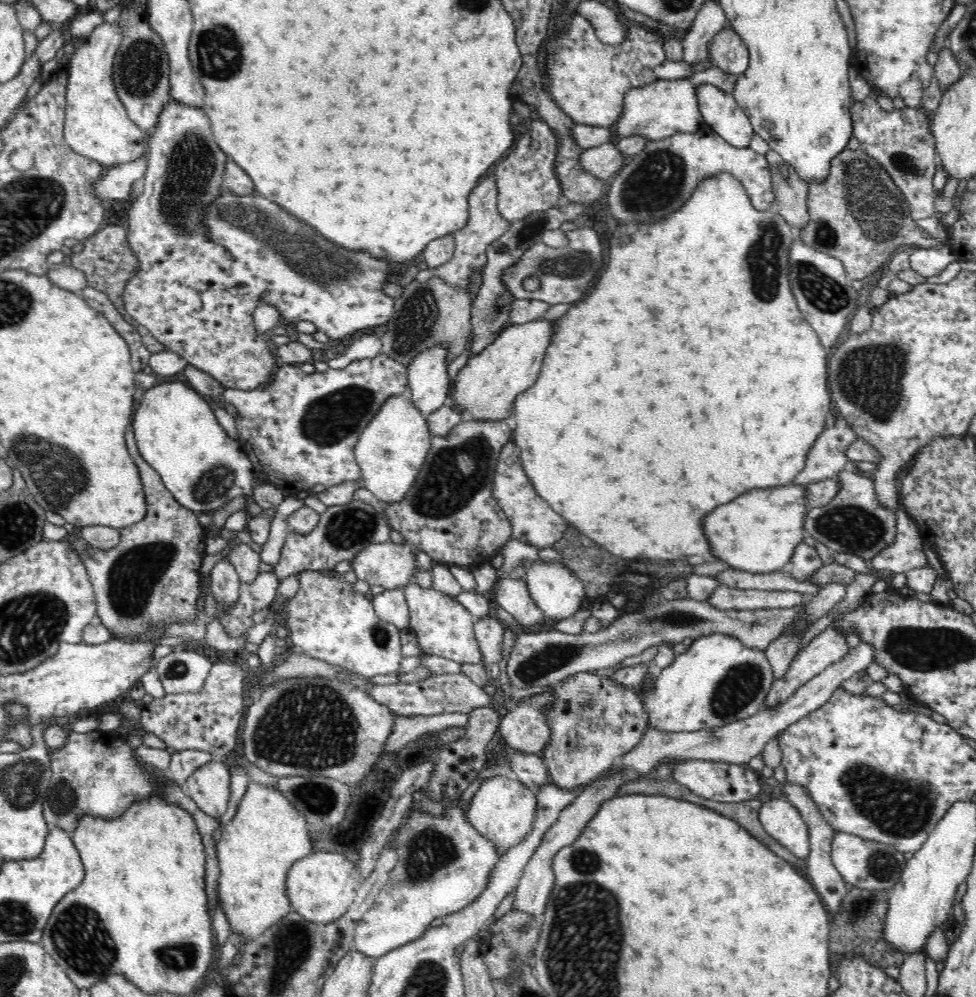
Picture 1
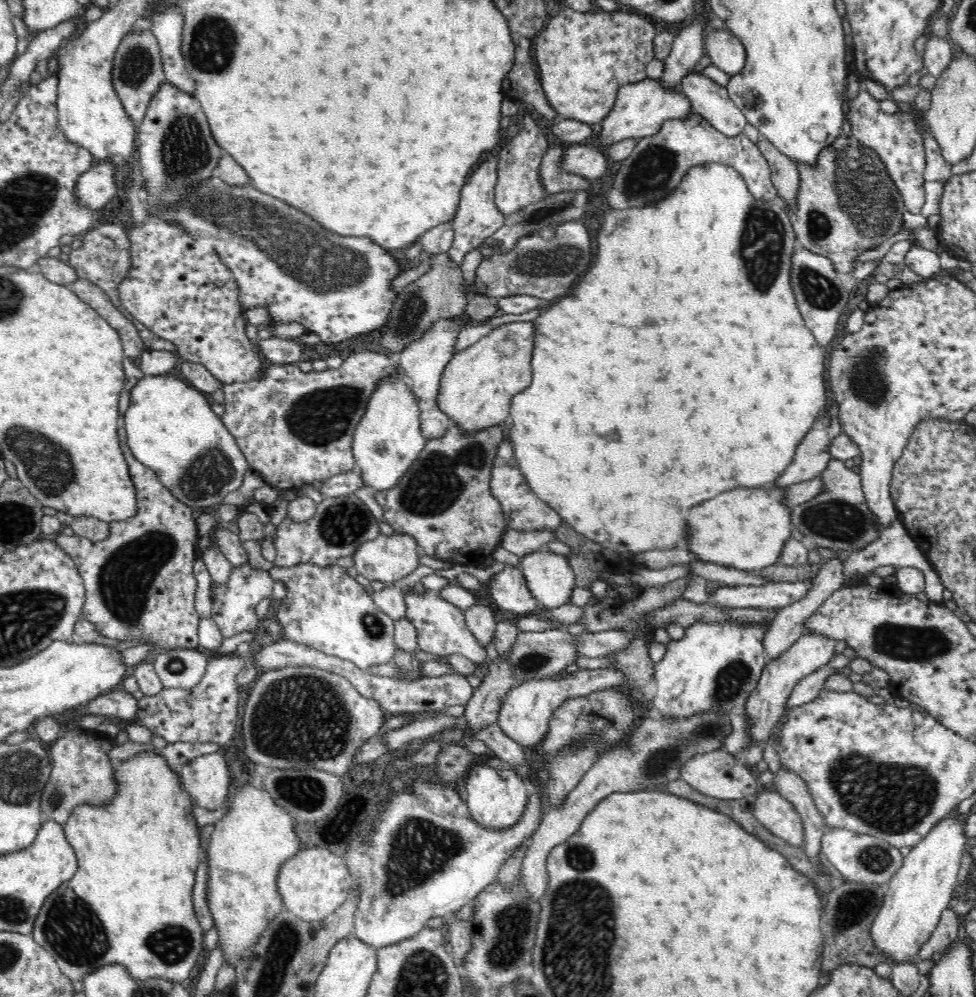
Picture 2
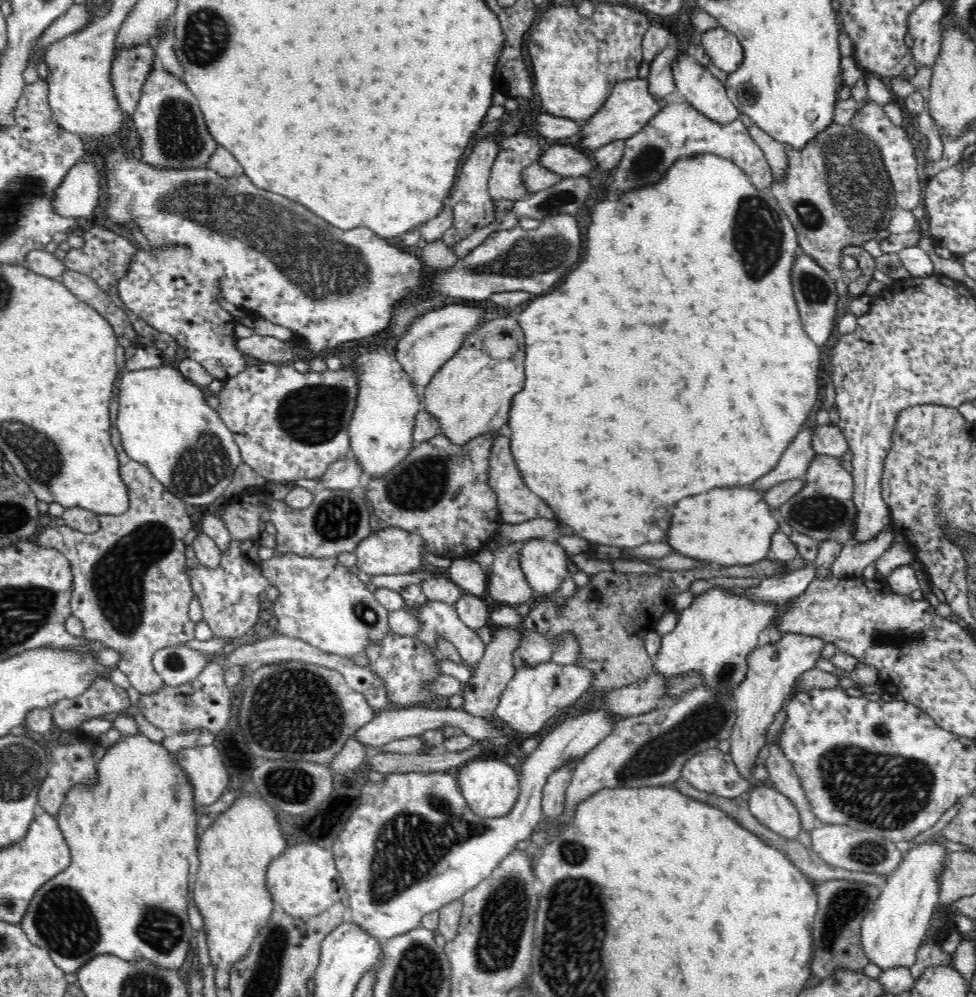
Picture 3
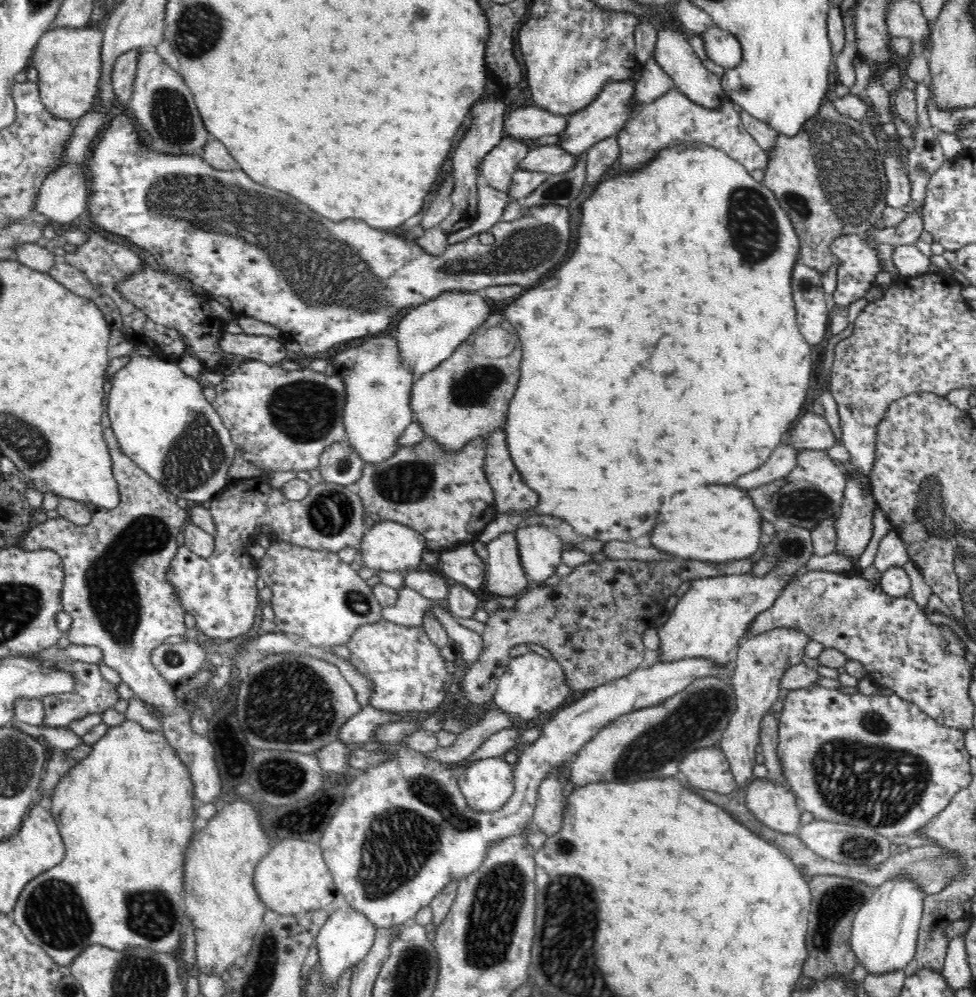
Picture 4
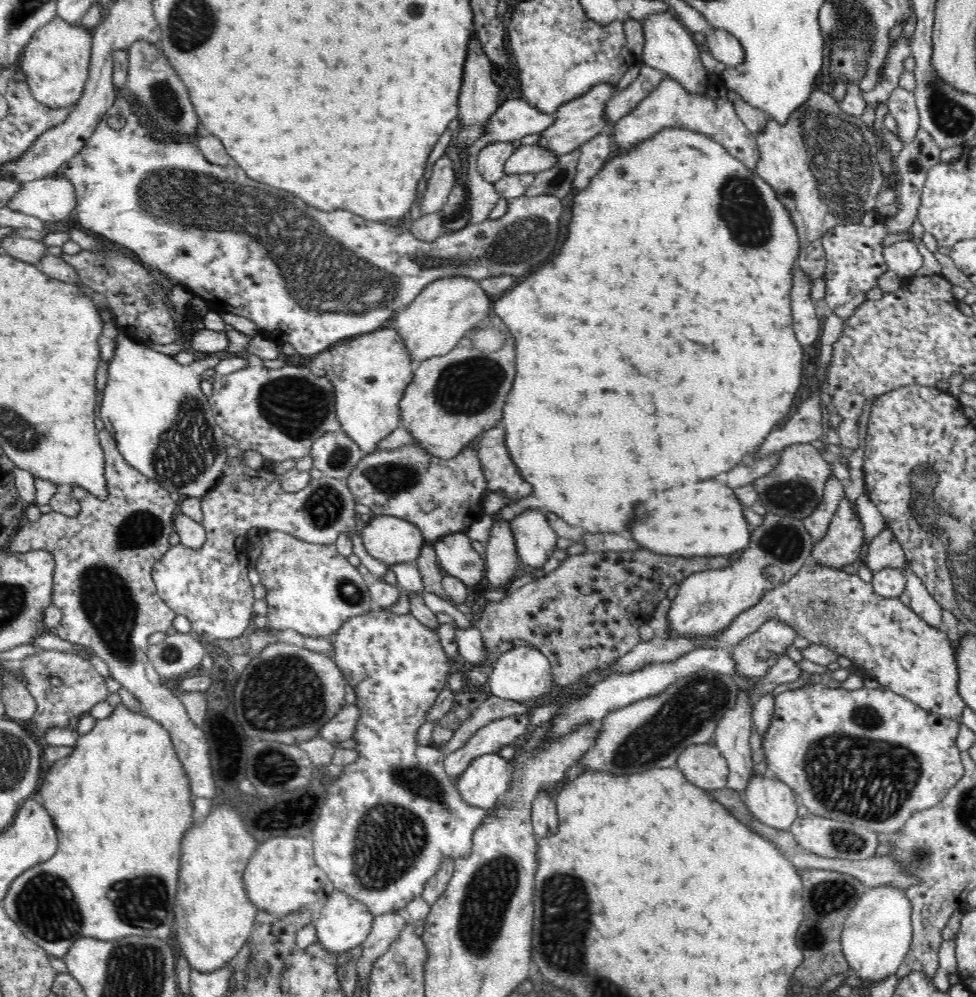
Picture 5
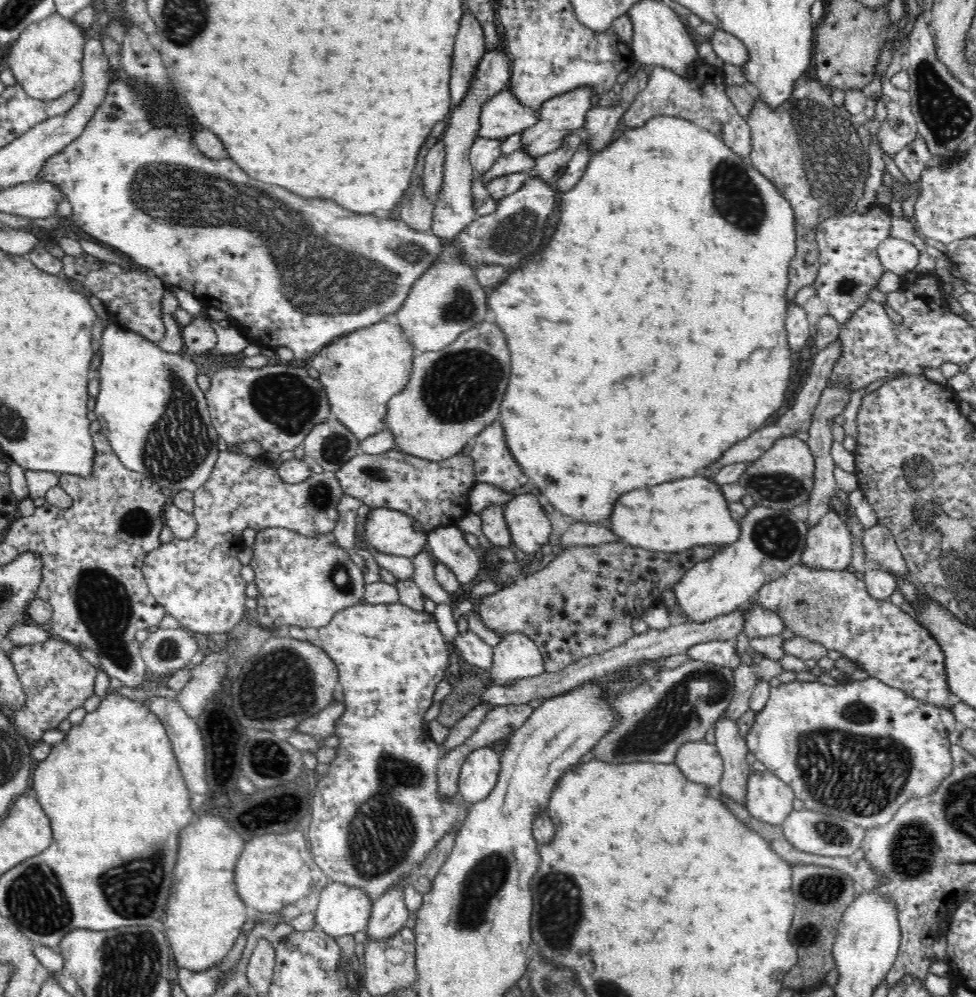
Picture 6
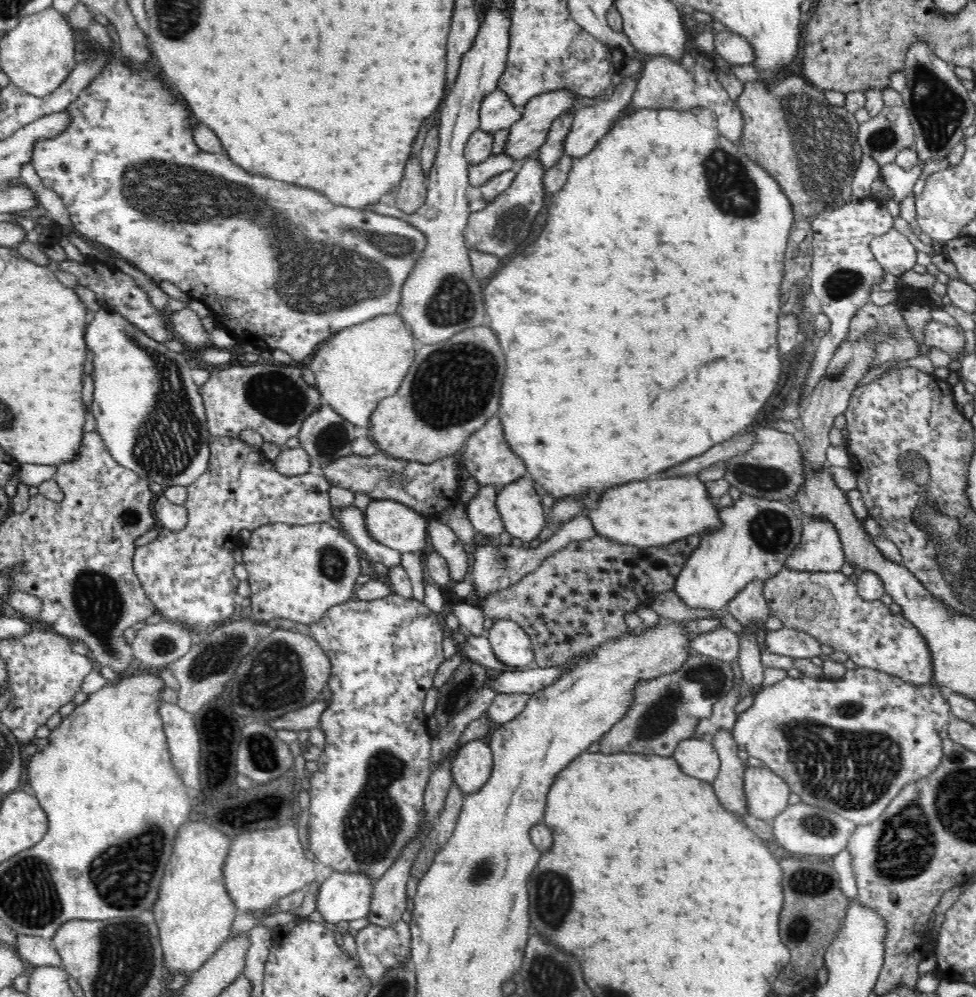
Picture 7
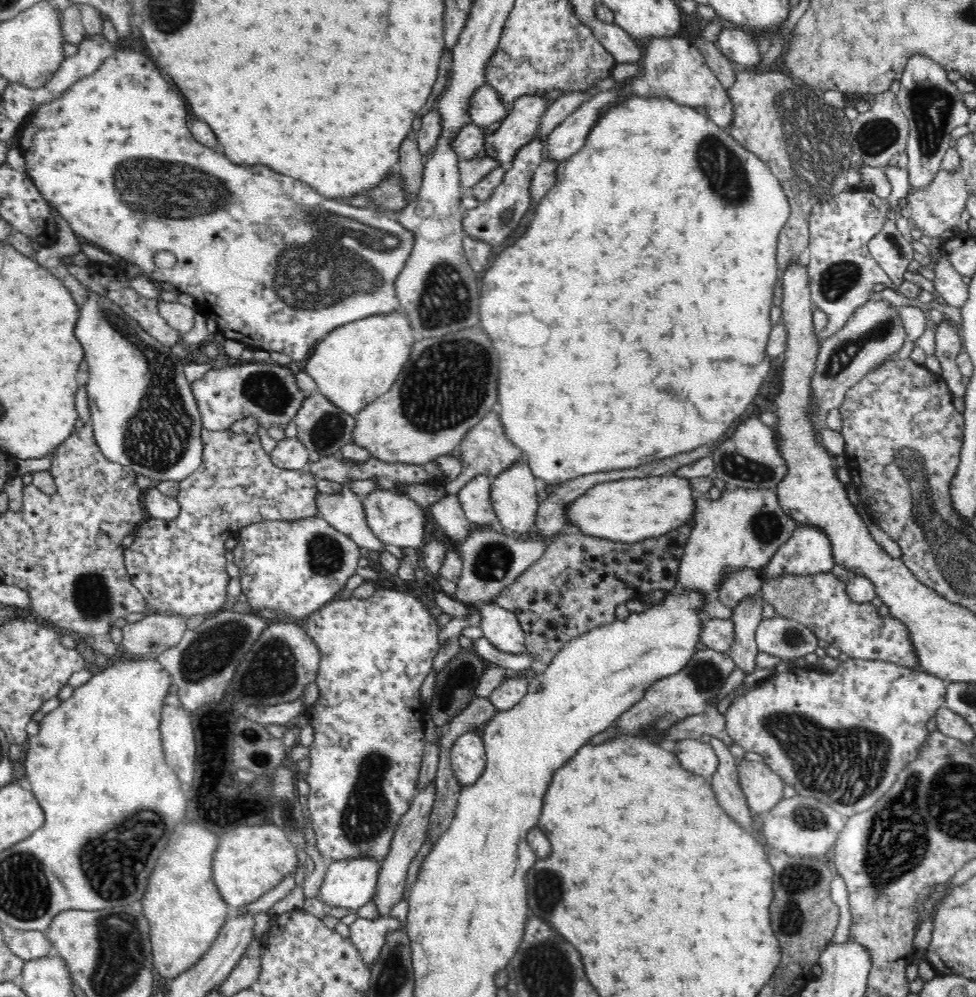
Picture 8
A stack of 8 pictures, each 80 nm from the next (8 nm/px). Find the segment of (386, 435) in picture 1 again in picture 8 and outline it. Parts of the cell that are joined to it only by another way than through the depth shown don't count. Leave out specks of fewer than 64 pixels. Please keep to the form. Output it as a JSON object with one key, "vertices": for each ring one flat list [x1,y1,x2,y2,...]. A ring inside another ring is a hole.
{"vertices":[[401,307,394,312,363,317,334,328,316,342,305,372,316,381,322,396,354,417,368,403,391,390,409,362,415,341,409,318]]}

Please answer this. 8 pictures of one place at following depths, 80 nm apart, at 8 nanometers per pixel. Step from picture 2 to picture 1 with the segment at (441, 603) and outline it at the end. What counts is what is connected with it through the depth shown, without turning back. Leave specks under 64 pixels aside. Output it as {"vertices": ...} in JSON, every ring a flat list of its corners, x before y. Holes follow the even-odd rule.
{"vertices":[[414,582,408,583,403,591,410,611,409,627,414,630,413,634,416,635,422,652,459,663,482,663,479,643,474,634,476,618,458,599,454,599,454,595,446,595,434,587,422,588]]}

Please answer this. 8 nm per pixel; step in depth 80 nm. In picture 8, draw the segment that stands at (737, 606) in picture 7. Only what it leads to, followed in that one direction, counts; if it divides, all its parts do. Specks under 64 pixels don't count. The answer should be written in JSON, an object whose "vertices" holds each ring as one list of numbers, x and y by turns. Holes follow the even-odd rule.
{"vertices":[[740,568,738,572,730,572,718,588,718,600,734,610,740,600,760,594,763,590,764,577,759,571,751,568]]}

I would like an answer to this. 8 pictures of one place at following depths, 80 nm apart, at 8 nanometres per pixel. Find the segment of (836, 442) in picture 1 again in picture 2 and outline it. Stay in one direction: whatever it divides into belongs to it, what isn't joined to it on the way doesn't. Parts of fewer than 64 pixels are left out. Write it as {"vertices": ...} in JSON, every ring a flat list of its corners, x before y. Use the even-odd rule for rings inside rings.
{"vertices":[[836,403,826,410,826,414,832,420,830,426,816,422,804,440,796,446,792,464,786,466,786,470,776,478,776,482,771,483,771,486,782,488,790,484,814,480,818,478,818,474,822,474,822,470,826,470,830,458,833,458,828,446,832,440,844,434]]}

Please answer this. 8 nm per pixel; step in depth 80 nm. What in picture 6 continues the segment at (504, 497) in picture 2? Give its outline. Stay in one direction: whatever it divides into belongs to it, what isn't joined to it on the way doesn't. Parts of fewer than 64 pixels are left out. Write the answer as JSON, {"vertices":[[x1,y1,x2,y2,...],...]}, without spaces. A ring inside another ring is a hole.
{"vertices":[[500,422,486,426,471,441,465,451,474,461,474,478,497,486,504,493,520,490,529,477,509,451]]}

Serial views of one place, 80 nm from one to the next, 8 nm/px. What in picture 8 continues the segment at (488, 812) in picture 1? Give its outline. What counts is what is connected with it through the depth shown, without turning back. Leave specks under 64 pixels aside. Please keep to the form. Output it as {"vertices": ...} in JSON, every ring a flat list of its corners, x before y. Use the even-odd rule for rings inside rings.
{"vertices":[[476,732,458,737,451,748,451,768,461,786,470,786,486,768,482,737]]}

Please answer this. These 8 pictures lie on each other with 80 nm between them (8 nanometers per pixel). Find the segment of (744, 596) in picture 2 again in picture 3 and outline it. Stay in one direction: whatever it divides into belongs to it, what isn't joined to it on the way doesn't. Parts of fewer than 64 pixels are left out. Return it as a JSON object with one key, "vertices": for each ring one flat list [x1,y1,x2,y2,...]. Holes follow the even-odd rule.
{"vertices":[[810,563,802,569,777,579,766,577,761,580,762,584,754,590,754,595,764,595,764,597,774,599,774,604,782,604,786,599,802,594,807,583,814,578,816,571,813,563]]}

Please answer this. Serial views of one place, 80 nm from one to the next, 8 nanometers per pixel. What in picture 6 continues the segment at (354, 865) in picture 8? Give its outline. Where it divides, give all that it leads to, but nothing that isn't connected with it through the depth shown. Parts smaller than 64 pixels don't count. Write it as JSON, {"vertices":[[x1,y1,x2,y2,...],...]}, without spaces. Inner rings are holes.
{"vertices":[[330,881,324,889,320,889,319,899,320,902,315,913,316,925,335,940,342,936,354,936,356,932,367,929,372,903,360,889]]}

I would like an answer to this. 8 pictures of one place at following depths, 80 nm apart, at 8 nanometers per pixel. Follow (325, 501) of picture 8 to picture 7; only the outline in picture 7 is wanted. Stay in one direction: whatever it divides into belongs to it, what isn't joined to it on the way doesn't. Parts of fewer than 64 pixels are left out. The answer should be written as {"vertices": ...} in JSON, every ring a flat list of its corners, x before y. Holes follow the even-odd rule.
{"vertices":[[354,504,348,509,336,509,331,506,332,520,343,527,343,534,348,536,369,561,380,562,386,568,402,566,402,557,397,550,376,542,367,531,365,514]]}

